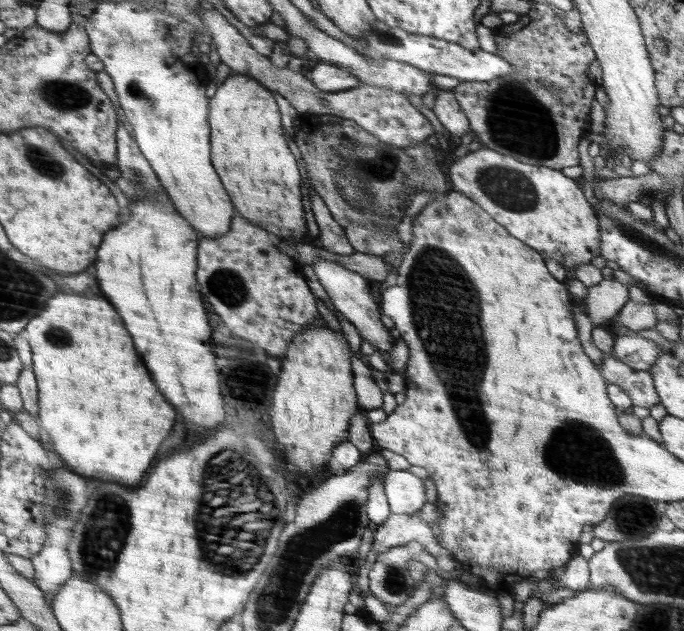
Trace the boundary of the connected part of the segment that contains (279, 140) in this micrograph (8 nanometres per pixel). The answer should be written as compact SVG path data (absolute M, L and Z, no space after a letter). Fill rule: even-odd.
M232 72L213 92L208 120L212 127L214 168L218 168L222 184L230 188L230 196L234 196L234 204L238 204L240 216L246 216L246 220L262 226L266 232L273 233L280 240L295 239L296 242L302 242L306 234L306 218L300 194L302 176L298 172L296 158L288 148L289 142L284 138L276 100L265 85L249 74Z

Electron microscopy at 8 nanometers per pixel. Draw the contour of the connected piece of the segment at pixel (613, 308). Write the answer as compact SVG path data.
M602 280L587 290L586 314L594 327L599 327L621 311L629 302L629 288L616 280Z

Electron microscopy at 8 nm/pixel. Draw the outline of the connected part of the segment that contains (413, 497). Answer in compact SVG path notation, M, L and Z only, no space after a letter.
M389 470L383 478L391 514L412 514L427 503L424 481L406 470Z

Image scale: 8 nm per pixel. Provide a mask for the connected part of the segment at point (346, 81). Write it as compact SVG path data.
M319 62L311 72L310 80L321 91L345 91L362 84L361 80L358 80L358 77L352 73L330 63Z

